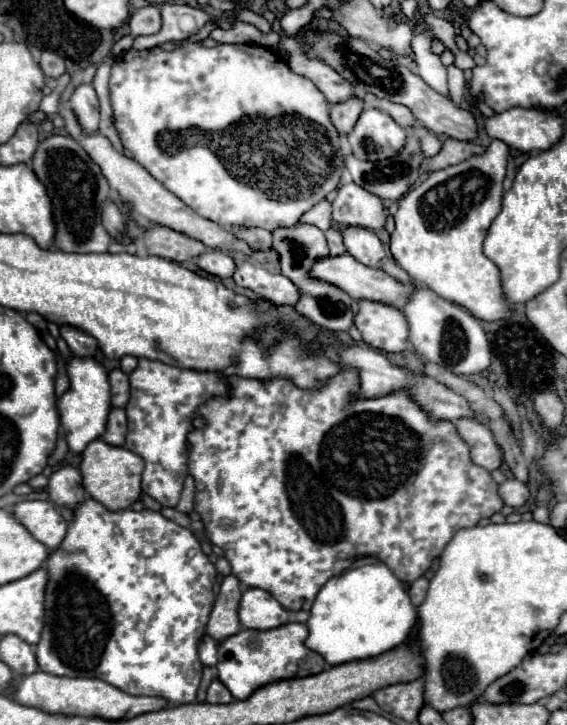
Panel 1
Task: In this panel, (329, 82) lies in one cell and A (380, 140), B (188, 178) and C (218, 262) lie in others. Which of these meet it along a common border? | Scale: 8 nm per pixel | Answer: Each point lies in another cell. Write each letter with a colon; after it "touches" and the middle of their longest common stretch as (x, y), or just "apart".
A: apart
B: touches (310, 80)
C: apart

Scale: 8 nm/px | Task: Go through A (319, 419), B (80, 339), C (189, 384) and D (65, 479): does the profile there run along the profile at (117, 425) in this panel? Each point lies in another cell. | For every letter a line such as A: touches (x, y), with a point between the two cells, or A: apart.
A: apart
B: apart
C: touches (126, 426)
D: apart

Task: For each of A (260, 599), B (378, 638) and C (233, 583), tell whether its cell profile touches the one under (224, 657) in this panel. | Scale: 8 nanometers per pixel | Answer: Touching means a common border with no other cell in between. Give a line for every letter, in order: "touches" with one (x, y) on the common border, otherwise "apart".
A: touches (267, 629)
B: touches (312, 649)
C: touches (229, 636)

